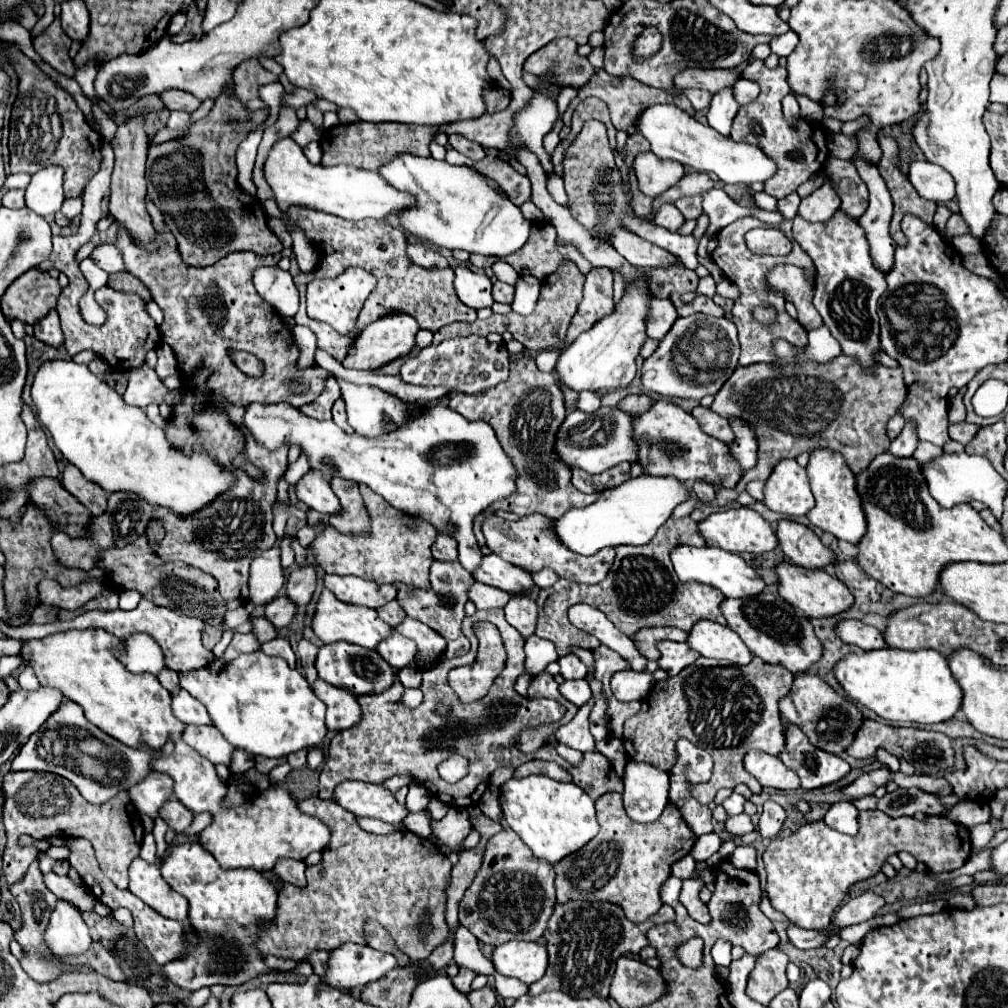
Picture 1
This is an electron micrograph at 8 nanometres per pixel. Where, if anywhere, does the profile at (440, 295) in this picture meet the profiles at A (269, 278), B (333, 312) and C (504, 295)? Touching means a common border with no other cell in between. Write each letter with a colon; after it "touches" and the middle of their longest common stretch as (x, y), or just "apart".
A: touches (298, 295)
B: touches (333, 278)
C: apart

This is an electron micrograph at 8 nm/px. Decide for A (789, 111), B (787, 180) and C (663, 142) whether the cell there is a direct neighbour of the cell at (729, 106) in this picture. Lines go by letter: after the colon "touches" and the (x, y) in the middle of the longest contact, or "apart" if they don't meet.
A: apart
B: touches (732, 120)
C: touches (717, 131)

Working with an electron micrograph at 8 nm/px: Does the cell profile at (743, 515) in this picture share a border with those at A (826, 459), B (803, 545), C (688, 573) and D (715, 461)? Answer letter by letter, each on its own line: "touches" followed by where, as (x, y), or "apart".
A: apart
B: touches (775, 535)
C: touches (723, 549)
D: apart

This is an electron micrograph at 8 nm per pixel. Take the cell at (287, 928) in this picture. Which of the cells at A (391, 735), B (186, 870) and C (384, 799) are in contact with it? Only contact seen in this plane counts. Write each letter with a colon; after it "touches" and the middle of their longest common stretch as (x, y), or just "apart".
A: touches (324, 798)
B: touches (262, 921)
C: touches (345, 808)

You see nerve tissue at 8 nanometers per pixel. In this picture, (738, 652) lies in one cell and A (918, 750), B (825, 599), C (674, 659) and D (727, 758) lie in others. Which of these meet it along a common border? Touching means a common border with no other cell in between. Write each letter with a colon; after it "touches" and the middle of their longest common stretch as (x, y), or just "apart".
A: apart
B: apart
C: touches (692, 648)
D: touches (727, 660)

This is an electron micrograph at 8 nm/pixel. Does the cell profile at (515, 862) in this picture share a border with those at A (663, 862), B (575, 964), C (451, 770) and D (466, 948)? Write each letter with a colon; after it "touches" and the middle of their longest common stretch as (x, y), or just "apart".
A: touches (553, 883)
B: touches (548, 919)
C: apart
D: touches (470, 932)

